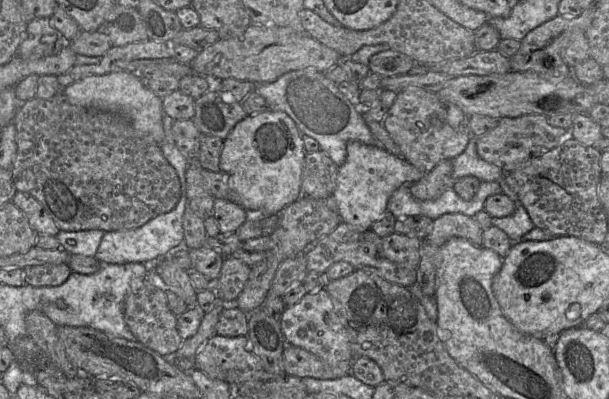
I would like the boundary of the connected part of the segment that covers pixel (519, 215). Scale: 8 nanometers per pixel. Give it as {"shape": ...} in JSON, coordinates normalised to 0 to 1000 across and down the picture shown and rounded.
{"shape":[[[828,446],[819,454],[824,484],[834,491],[846,514],[841,539],[824,546],[810,544],[808,564],[828,579],[841,607],[856,609],[860,589],[878,571],[869,536],[857,516],[849,486],[837,471]]]}

